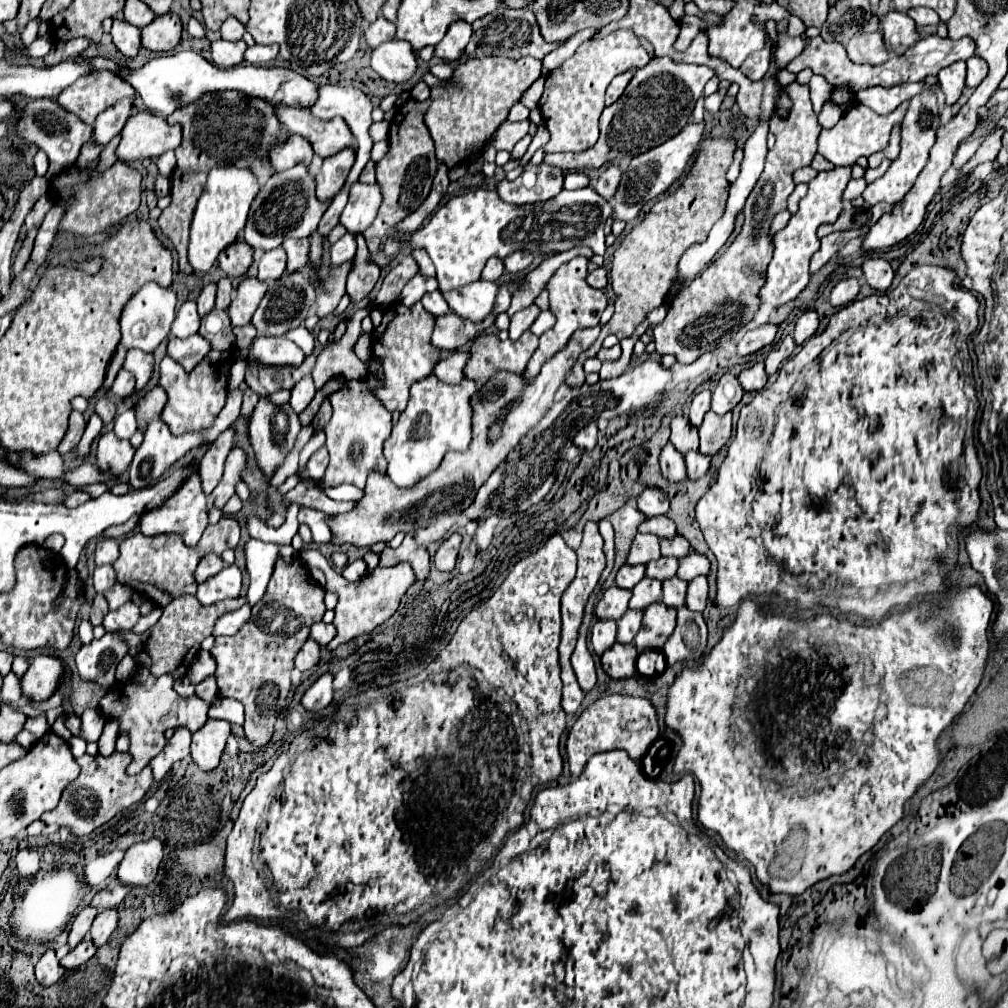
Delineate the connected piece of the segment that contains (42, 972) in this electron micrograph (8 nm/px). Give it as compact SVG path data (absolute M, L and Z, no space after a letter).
M47 949L35 965L35 977L45 987L57 983L63 977L63 973L65 973L65 967L61 967L53 949Z

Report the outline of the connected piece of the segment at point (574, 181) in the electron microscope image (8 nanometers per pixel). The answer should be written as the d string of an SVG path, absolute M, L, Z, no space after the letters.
M569 173L565 175L565 189L579 189L589 185L589 177L585 173Z

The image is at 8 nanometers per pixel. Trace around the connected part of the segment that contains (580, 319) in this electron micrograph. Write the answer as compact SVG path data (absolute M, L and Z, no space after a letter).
M575 257L569 263L561 265L557 269L557 273L549 279L547 291L549 291L549 301L551 301L551 313L557 317L557 325L541 335L541 343L539 343L537 351L533 353L533 357L529 359L529 363L527 363L527 367L525 367L523 375L521 375L525 381L535 379L541 365L545 361L549 361L555 353L559 353L567 345L567 341L571 339L571 335L577 329L589 329L589 327L599 325L601 313L607 307L607 297L605 297L605 293L601 289L589 287L585 279L587 279L587 259L585 257Z

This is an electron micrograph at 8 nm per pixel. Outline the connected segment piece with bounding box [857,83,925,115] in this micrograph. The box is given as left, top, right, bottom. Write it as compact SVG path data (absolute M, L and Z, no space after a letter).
M905 83L903 89L901 87L891 87L891 89L885 89L885 87L869 87L869 89L863 89L861 93L857 93L857 101L871 107L875 113L879 115L887 115L891 113L903 99L909 99L917 93L921 93L925 89L925 85L921 87L919 83Z

